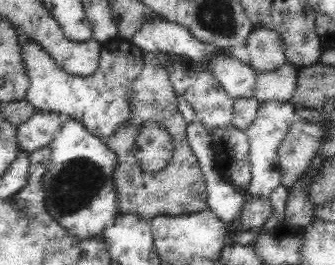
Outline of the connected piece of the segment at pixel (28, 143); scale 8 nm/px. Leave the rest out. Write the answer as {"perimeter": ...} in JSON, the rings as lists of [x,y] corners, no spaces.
{"perimeter":[[[40,111],[18,126],[16,140],[20,150],[29,154],[39,148],[45,148],[53,139],[56,130],[62,125],[57,113]]]}

